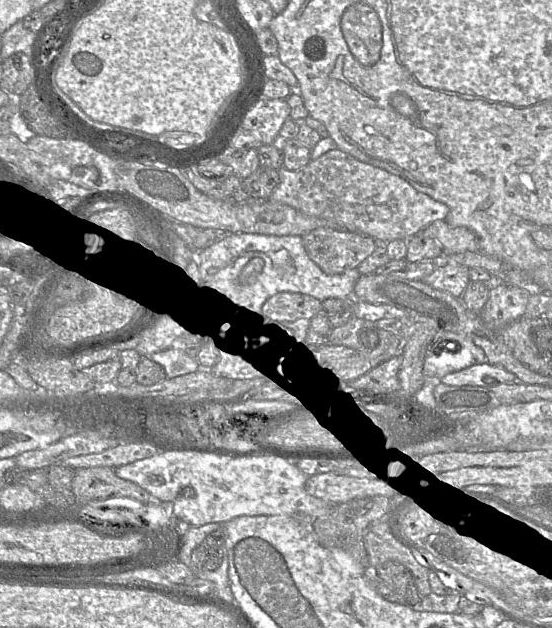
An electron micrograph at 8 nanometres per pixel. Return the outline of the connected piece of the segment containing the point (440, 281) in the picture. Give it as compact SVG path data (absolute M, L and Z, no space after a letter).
M463 265L438 266L423 282L429 286L447 292L461 299L470 283L469 268Z

